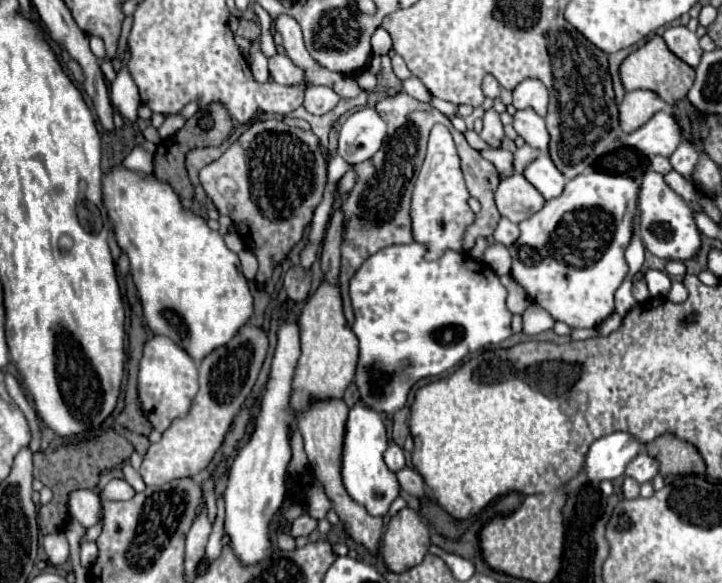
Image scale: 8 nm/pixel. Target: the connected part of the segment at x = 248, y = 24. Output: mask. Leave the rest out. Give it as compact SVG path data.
M239 19L239 29L237 29L237 35L249 39L249 41L255 41L261 33L261 27L259 27L259 21L247 21L247 19Z

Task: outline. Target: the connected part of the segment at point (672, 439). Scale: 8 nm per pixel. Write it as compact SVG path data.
M665 433L661 437L657 437L655 441L647 443L647 453L653 455L661 465L659 465L659 473L661 475L689 475L689 473L697 473L703 475L705 473L705 461L699 455L699 451L683 441L677 439L673 433Z

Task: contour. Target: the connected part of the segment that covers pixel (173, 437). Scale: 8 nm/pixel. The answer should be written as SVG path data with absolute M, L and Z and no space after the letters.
M245 323L227 345L217 347L201 361L199 393L195 395L189 413L183 419L175 419L171 427L163 433L161 441L151 443L143 457L139 473L143 475L143 481L147 485L161 485L181 477L195 477L209 465L209 461L221 447L233 417L239 413L243 401L251 393L263 367L267 349L267 333L261 327Z

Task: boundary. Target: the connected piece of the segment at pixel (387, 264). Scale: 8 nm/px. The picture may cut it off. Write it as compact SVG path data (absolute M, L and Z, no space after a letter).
M409 243L409 245L391 245L385 247L381 251L377 251L375 255L371 255L357 271L357 275L351 279L351 287L349 287L349 295L351 295L351 303L353 303L353 311L355 311L355 323L353 323L353 333L359 339L359 365L357 365L357 373L355 373L355 385L359 387L359 395L361 401L367 407L373 407L377 413L395 413L397 409L401 409L407 401L409 389L423 377L437 377L445 371L449 371L451 367L455 367L465 355L485 347L485 345L497 345L503 339L507 339L511 335L511 317L513 313L507 309L505 299L507 299L507 289L503 287L503 283L499 281L495 271L489 271L489 267L485 267L485 263L473 261L469 255L461 255L455 251L447 251L445 255L441 255L435 261L425 261L425 245L421 243Z

